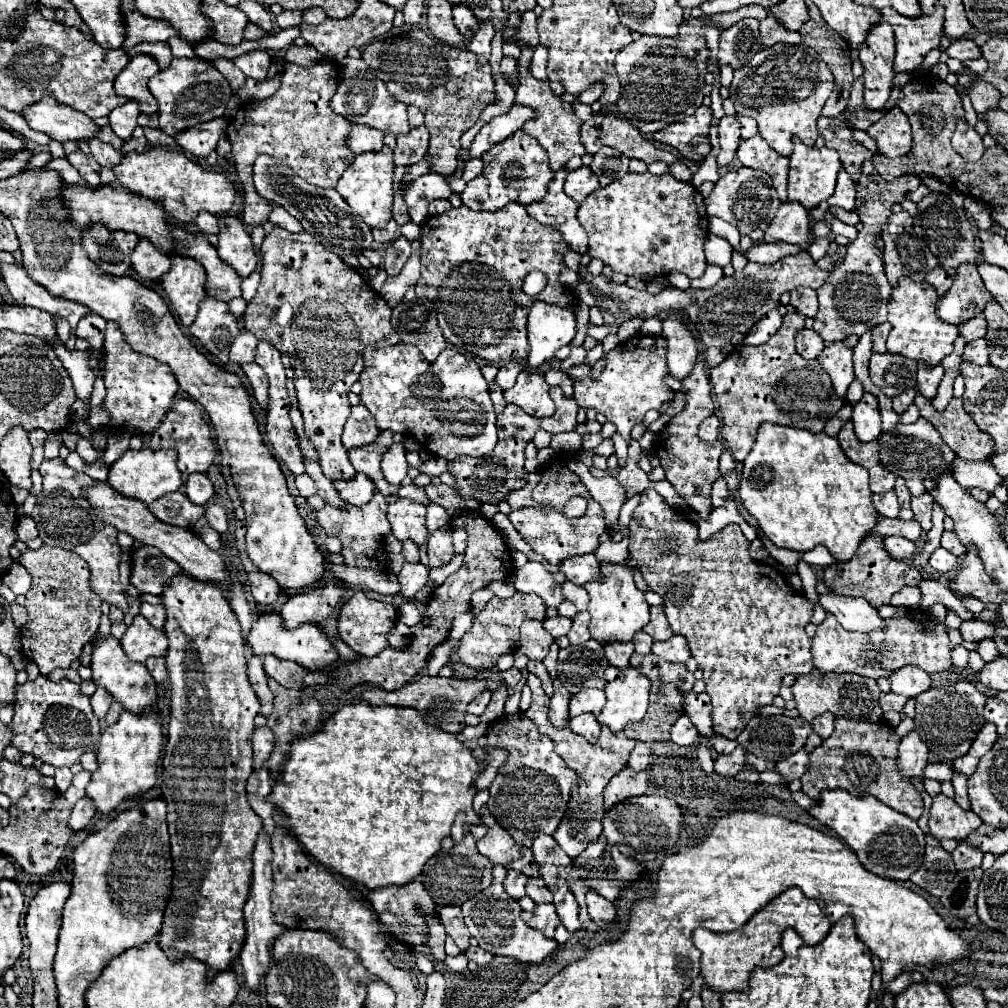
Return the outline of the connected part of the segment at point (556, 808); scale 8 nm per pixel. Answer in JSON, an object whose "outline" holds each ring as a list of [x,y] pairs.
{"outline":[[[516,713],[498,717],[490,723],[488,733],[482,739],[476,739],[476,743],[466,741],[466,745],[468,749],[478,745],[496,745],[508,749],[510,757],[500,767],[496,779],[490,785],[488,809],[496,821],[512,835],[516,845],[522,849],[526,839],[534,839],[542,833],[554,835],[568,811],[572,787],[576,787],[580,775],[576,775],[566,766],[564,759],[556,755],[552,739],[540,735],[536,725],[524,713]]]}

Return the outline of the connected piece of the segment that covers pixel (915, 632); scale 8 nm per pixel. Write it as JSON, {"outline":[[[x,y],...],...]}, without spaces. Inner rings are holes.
{"outline":[[[900,613],[886,623],[886,631],[868,635],[868,633],[852,633],[840,627],[834,615],[826,615],[822,625],[812,639],[812,659],[814,667],[822,673],[860,673],[864,677],[888,677],[892,671],[904,665],[918,665],[926,673],[942,673],[952,667],[950,659],[952,643],[948,639],[946,627],[940,623],[932,623],[930,629],[916,627],[916,623]]]}

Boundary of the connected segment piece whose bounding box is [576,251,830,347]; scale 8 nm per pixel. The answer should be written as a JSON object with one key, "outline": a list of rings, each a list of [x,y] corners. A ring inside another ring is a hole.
{"outline":[[[800,251],[790,257],[782,257],[780,261],[772,265],[758,265],[748,263],[742,271],[722,277],[714,287],[710,289],[676,289],[676,287],[664,287],[658,295],[652,295],[648,291],[630,289],[628,285],[618,285],[606,277],[596,277],[594,281],[582,281],[578,283],[576,291],[582,303],[596,305],[604,315],[604,325],[620,325],[624,321],[630,321],[634,317],[642,317],[644,321],[650,317],[662,317],[668,313],[682,313],[686,319],[690,319],[692,329],[698,331],[698,341],[704,347],[724,347],[730,343],[732,335],[736,333],[748,333],[748,329],[768,311],[776,309],[778,297],[784,291],[792,291],[796,287],[812,287],[818,289],[828,279],[828,271],[820,269],[808,251]]]}

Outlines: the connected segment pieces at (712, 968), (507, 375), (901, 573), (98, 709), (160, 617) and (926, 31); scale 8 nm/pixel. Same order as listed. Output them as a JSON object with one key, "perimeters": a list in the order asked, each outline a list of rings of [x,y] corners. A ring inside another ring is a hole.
{"perimeters":[[[[786,889],[782,895],[772,899],[762,911],[752,915],[752,919],[736,931],[714,933],[706,929],[696,929],[692,939],[700,949],[700,975],[704,985],[716,993],[726,991],[746,991],[750,973],[754,967],[772,967],[784,957],[780,947],[780,937],[786,927],[794,927],[806,945],[818,945],[830,931],[832,923],[826,917],[826,903],[822,899],[808,899],[800,889]],[[738,973],[742,973],[738,977]]],[[[510,361],[510,363],[506,363],[506,365],[500,367],[500,371],[496,375],[496,383],[502,389],[510,389],[516,383],[516,377],[518,377],[520,371],[522,371],[522,367],[516,361]]],[[[866,537],[866,541],[860,543],[858,553],[850,561],[834,563],[834,565],[826,567],[826,571],[824,571],[824,583],[830,587],[830,591],[834,591],[838,595],[864,597],[874,607],[882,607],[882,605],[890,603],[892,595],[898,593],[902,587],[906,587],[906,585],[918,587],[920,581],[924,581],[922,573],[914,565],[892,559],[884,551],[882,541],[878,541],[876,537]]],[[[96,689],[96,693],[90,697],[94,715],[96,715],[98,719],[104,719],[106,713],[108,713],[108,709],[110,709],[110,705],[112,705],[112,701],[114,701],[114,699],[112,699],[112,695],[110,695],[108,691],[104,691],[104,689]]],[[[142,603],[140,607],[140,613],[158,629],[162,629],[164,625],[164,619],[166,619],[166,611],[162,605],[150,605],[150,603]]],[[[886,7],[880,13],[892,25],[896,35],[894,71],[914,73],[922,65],[924,57],[940,45],[944,9],[938,9],[934,15],[920,15],[916,19],[908,19],[892,7]]]]}

